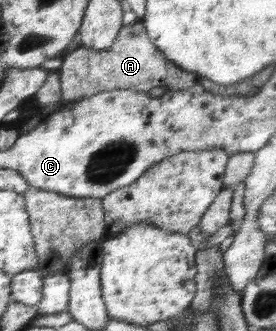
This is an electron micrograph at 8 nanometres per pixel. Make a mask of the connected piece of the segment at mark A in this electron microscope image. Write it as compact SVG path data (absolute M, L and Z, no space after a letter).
M142 20L131 26L123 26L114 39L114 43L102 51L80 46L80 35L73 39L63 55L62 66L58 69L61 81L61 93L64 104L72 104L89 99L102 91L114 89L134 89L148 93L154 86L163 86L165 90L178 90L192 87L196 73L178 67L165 56L150 40L148 30Z

